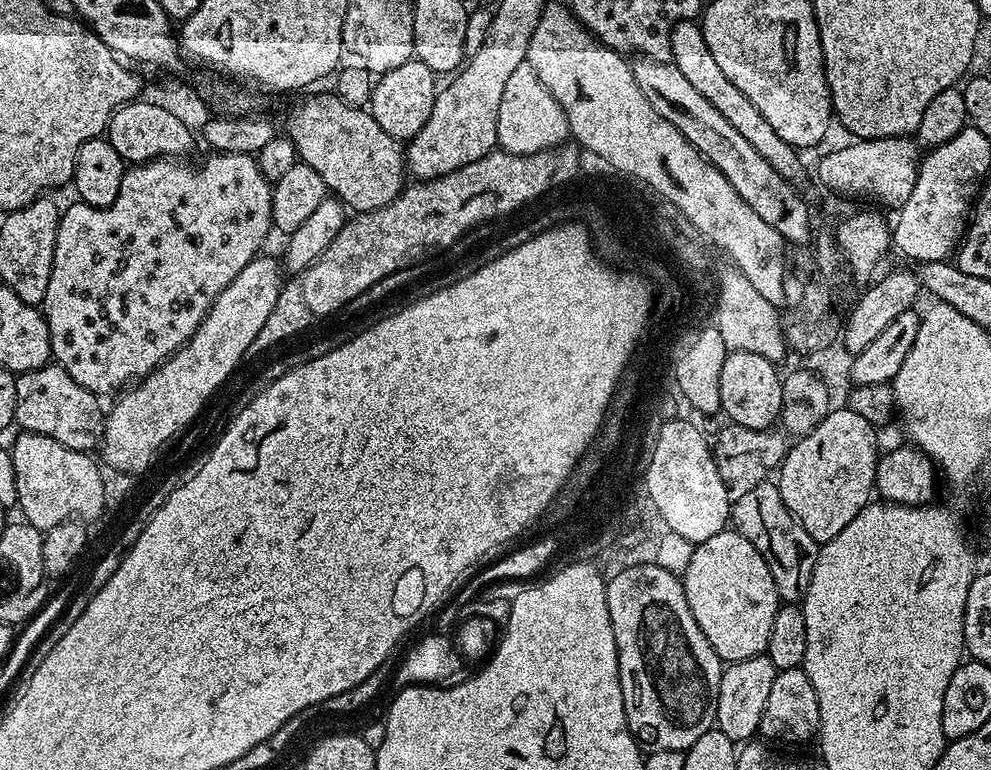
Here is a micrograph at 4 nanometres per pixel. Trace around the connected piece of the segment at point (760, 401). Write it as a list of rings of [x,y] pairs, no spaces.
[[[729,352],[726,362],[722,362],[722,382],[718,382],[720,412],[738,426],[757,432],[771,429],[779,421],[783,404],[783,379],[776,370],[777,365],[761,354]]]

